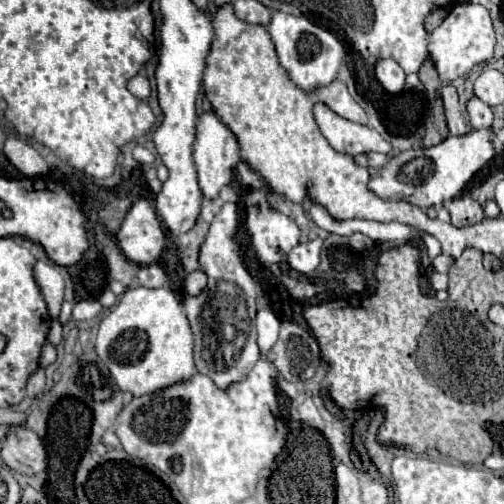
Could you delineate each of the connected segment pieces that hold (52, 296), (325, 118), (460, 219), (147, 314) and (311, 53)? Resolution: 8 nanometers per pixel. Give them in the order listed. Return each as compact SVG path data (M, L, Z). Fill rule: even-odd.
M37 262L35 264L35 280L41 288L41 294L47 300L49 316L53 320L57 320L59 310L61 310L61 302L63 302L63 290L65 290L63 276L55 270L55 266L45 264L45 262Z
M323 104L315 106L315 120L319 124L321 134L339 154L357 156L365 152L381 152L381 154L391 152L391 144L385 142L373 128L349 122L331 112Z
M469 194L453 198L449 202L445 202L445 208L451 214L451 222L455 226L467 226L467 224L477 224L485 218L483 208L477 200L473 200Z
M143 286L129 288L121 296L119 304L113 306L111 312L101 320L95 340L95 352L109 368L111 378L115 380L119 390L129 392L131 396L155 394L157 390L165 390L165 386L183 382L185 378L191 378L197 372L193 364L193 332L185 312L187 298L189 295L185 294L183 299L177 300L169 288L155 288L155 290Z
M285 12L273 14L273 18L267 26L267 32L275 44L279 64L283 66L289 80L297 88L301 88L305 92L315 92L317 88L329 86L329 82L337 80L339 68L345 58L345 50L331 32L315 26L305 16L293 16L293 14L285 14Z

